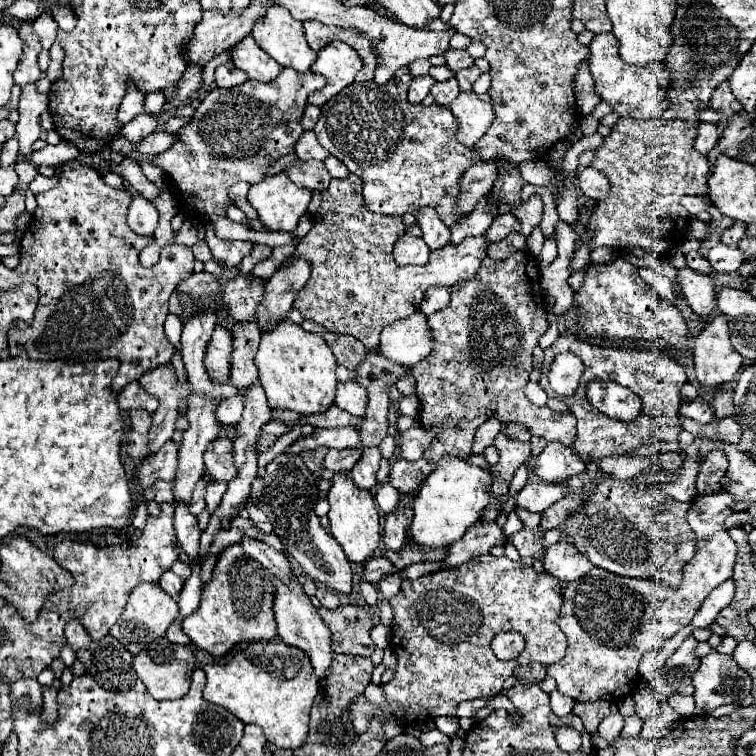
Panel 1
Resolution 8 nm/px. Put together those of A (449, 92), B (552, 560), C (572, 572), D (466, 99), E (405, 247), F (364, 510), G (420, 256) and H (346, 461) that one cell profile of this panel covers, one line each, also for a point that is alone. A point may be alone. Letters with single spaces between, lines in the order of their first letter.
A
B C
D
E G
F
H

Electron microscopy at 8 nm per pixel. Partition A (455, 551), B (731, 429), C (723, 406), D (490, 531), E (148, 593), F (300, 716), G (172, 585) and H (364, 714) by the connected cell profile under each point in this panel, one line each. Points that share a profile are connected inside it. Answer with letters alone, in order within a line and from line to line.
A D
B
C
E
F
G
H

